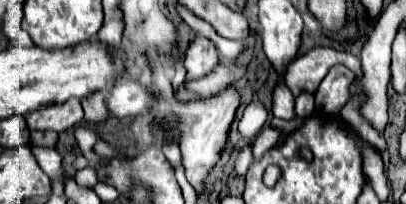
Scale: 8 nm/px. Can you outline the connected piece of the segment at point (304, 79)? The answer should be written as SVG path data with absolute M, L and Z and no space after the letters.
M317 46L293 62L293 70L287 72L285 82L287 82L287 86L291 86L291 92L295 96L299 92L315 94L323 76L331 70L331 66L335 66L339 62L345 64L347 68L351 68L355 74L361 72L359 58L353 56L351 52L335 50L329 46Z

